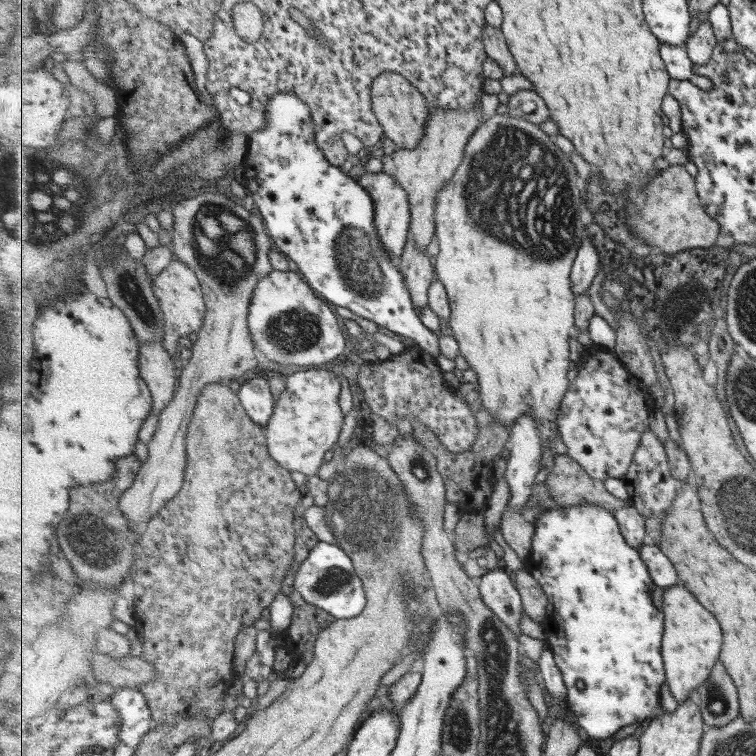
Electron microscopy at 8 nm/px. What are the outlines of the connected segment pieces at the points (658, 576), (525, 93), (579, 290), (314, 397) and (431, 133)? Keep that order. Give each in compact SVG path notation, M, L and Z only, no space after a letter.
M645 542L640 546L639 552L645 559L646 565L650 567L650 575L656 586L664 590L670 586L681 584L676 566L657 544Z
M520 90L511 95L508 113L513 118L523 118L539 126L551 119L550 110L543 97L537 91L530 90Z
M587 234L579 247L579 258L575 260L572 273L576 298L589 290L589 286L593 284L593 278L597 276L601 264L600 252L595 239L593 240L593 236Z
M337 369L292 371L285 378L285 390L276 400L273 416L265 427L270 456L286 470L298 472L311 478L328 468L328 457L339 442L339 434L345 424L341 406L341 379Z
M481 103L475 105L473 110L443 110L432 105L431 109L430 124L426 126L426 138L422 144L413 150L399 148L382 158L382 170L406 187L412 212L410 234L422 251L431 244L431 238L436 236L438 194L458 172L459 165L466 156L468 142L482 125L483 116Z

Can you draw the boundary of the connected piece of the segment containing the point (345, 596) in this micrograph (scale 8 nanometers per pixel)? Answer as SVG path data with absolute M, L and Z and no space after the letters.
M318 541L300 564L294 579L295 590L303 600L335 618L358 617L367 604L362 578L356 571L354 561L338 544Z

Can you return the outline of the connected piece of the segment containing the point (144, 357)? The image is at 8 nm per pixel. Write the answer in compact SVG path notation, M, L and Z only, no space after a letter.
M141 342L140 370L154 398L153 414L161 414L177 390L175 360L163 343Z

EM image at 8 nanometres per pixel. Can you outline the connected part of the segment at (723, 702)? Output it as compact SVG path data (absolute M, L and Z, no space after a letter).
M719 660L715 665L714 672L696 693L696 699L702 707L702 717L707 726L720 727L728 725L735 717L740 715L740 696L739 689L729 674L727 667Z

